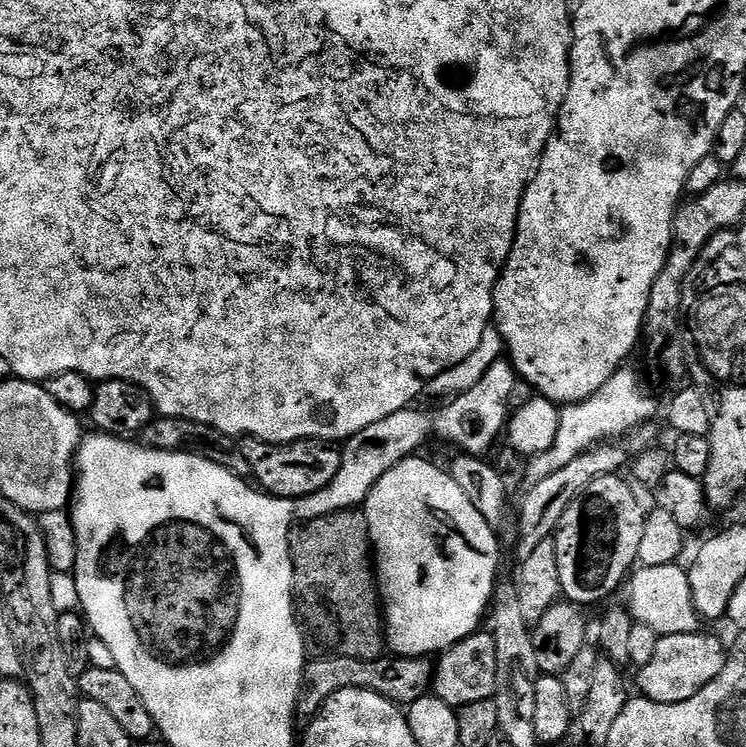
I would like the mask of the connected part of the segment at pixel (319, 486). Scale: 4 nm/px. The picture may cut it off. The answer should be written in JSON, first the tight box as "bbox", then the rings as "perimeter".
{"bbox":[238,438,342,500],"perimeter":[[[244,438],[238,450],[250,462],[255,483],[270,496],[299,500],[322,490],[338,474],[342,455],[339,447],[323,440],[295,440],[292,444],[267,444],[265,440]]]}

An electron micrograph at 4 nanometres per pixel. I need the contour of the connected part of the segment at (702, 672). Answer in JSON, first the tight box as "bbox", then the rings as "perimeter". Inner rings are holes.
{"bbox":[635,630,729,704],"perimeter":[[[701,630],[690,634],[670,634],[660,637],[654,658],[646,662],[635,673],[639,695],[645,696],[659,704],[686,702],[686,698],[694,698],[702,686],[710,686],[718,674],[722,674],[722,666],[726,666],[729,649],[716,636],[707,636]]]}

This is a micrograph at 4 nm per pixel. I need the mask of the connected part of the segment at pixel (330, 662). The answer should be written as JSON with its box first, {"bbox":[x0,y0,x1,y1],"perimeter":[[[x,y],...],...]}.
{"bbox":[296,655,434,726],"perimeter":[[[389,655],[378,660],[359,660],[358,658],[338,658],[337,656],[320,656],[316,660],[309,659],[304,665],[300,693],[296,699],[296,723],[307,726],[322,710],[322,706],[338,690],[361,688],[374,694],[382,694],[382,698],[392,701],[397,706],[412,705],[423,696],[429,695],[432,686],[434,664],[423,656]]]}

